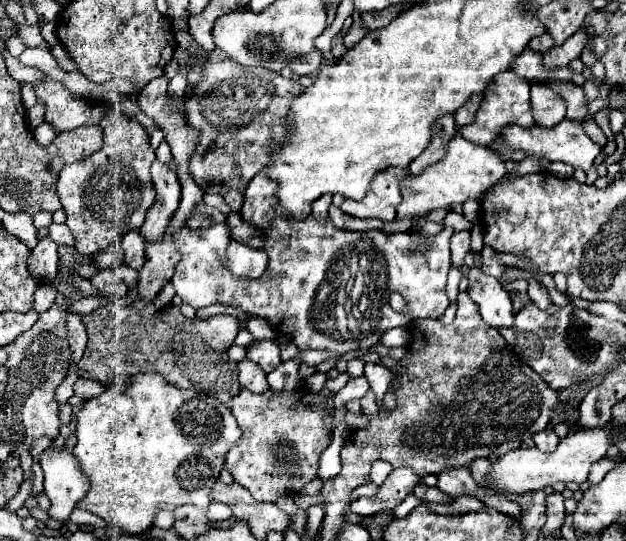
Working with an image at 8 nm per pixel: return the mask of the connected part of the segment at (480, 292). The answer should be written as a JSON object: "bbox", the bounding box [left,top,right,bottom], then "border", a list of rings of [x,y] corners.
{"bbox":[469,267,513,327],"border":[[[479,267],[469,269],[469,297],[479,307],[479,313],[487,325],[511,327],[513,325],[513,301],[501,287],[499,279],[485,275]]]}

